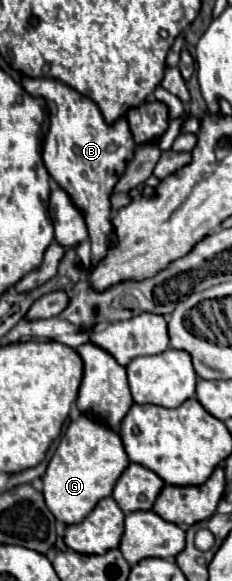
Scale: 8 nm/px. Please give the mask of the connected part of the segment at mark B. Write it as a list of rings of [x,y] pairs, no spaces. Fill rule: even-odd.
[[[22,78],[22,86],[28,94],[40,96],[46,102],[46,112],[50,118],[50,130],[44,140],[44,164],[54,178],[54,182],[72,198],[76,208],[84,214],[90,242],[92,242],[92,266],[106,258],[108,248],[114,242],[112,224],[112,204],[110,196],[114,192],[120,174],[124,174],[126,164],[134,158],[136,142],[132,138],[126,118],[118,118],[112,126],[104,122],[98,106],[88,98],[80,96],[76,90],[64,86],[58,80],[46,78]]]

